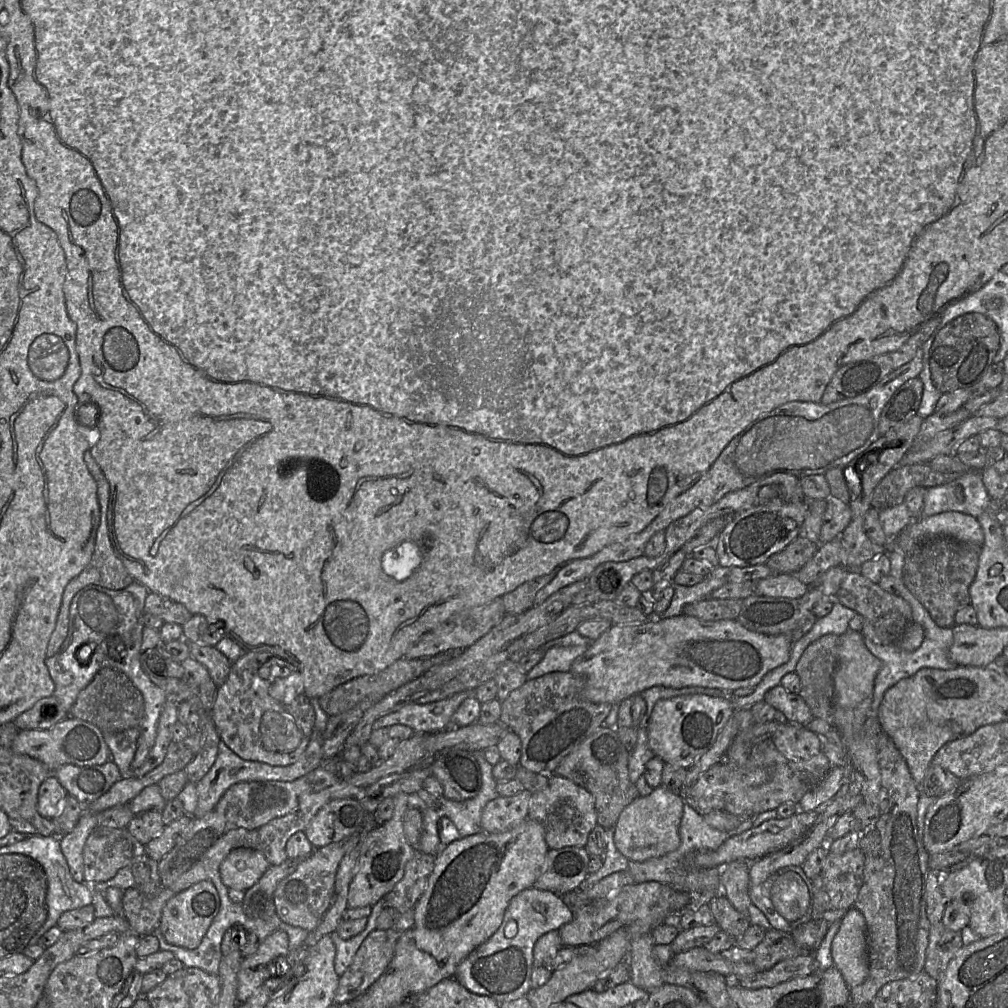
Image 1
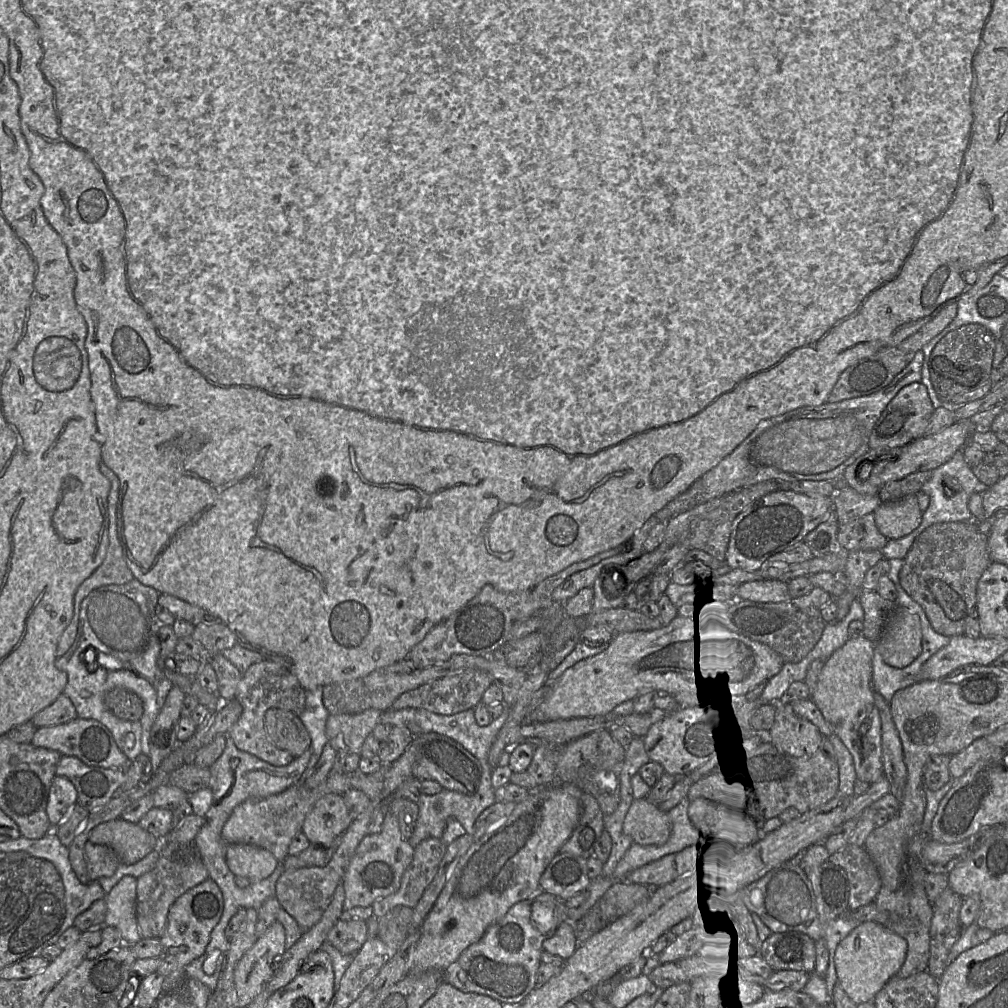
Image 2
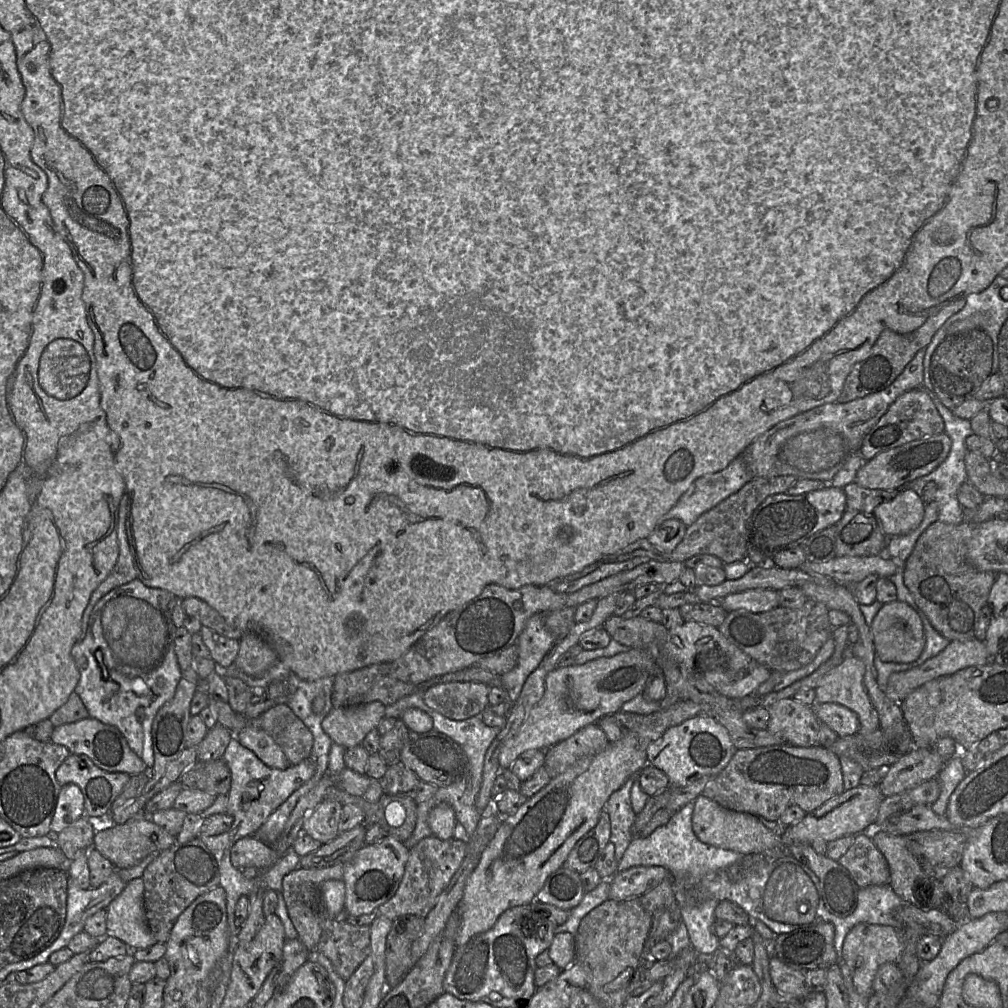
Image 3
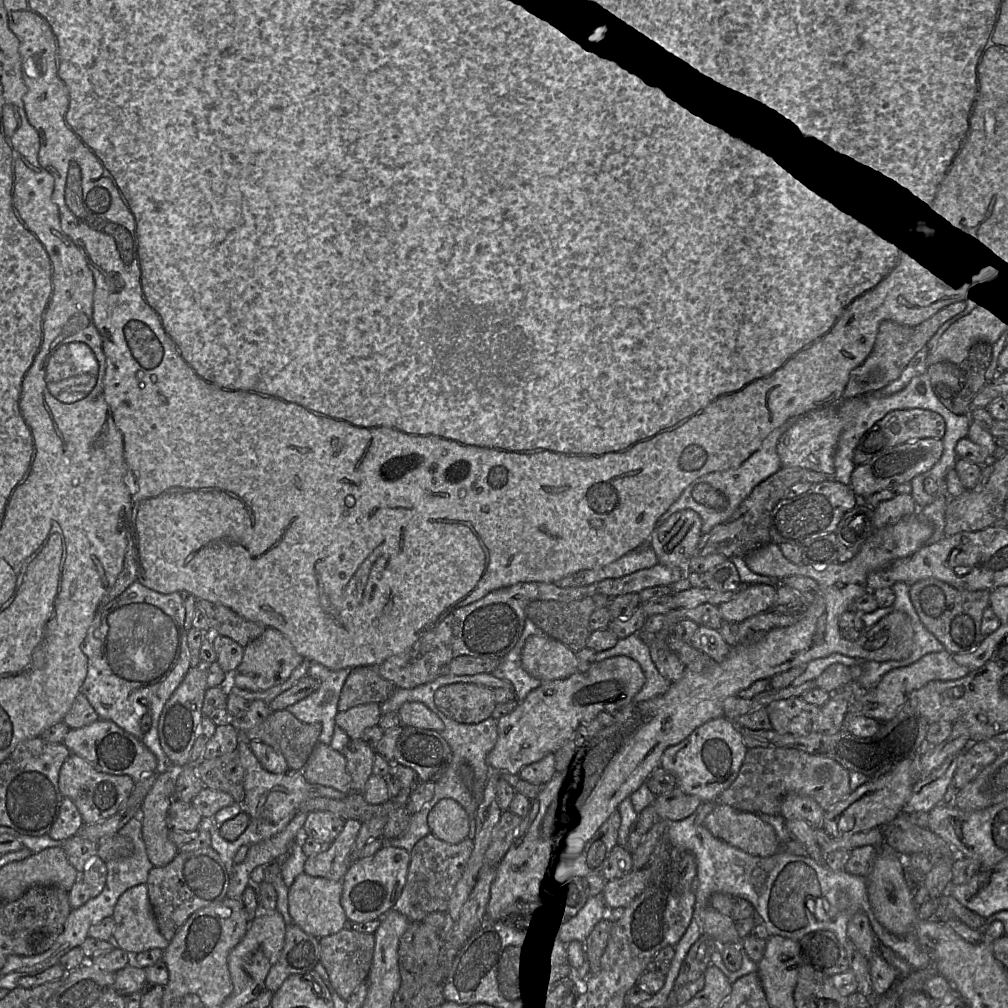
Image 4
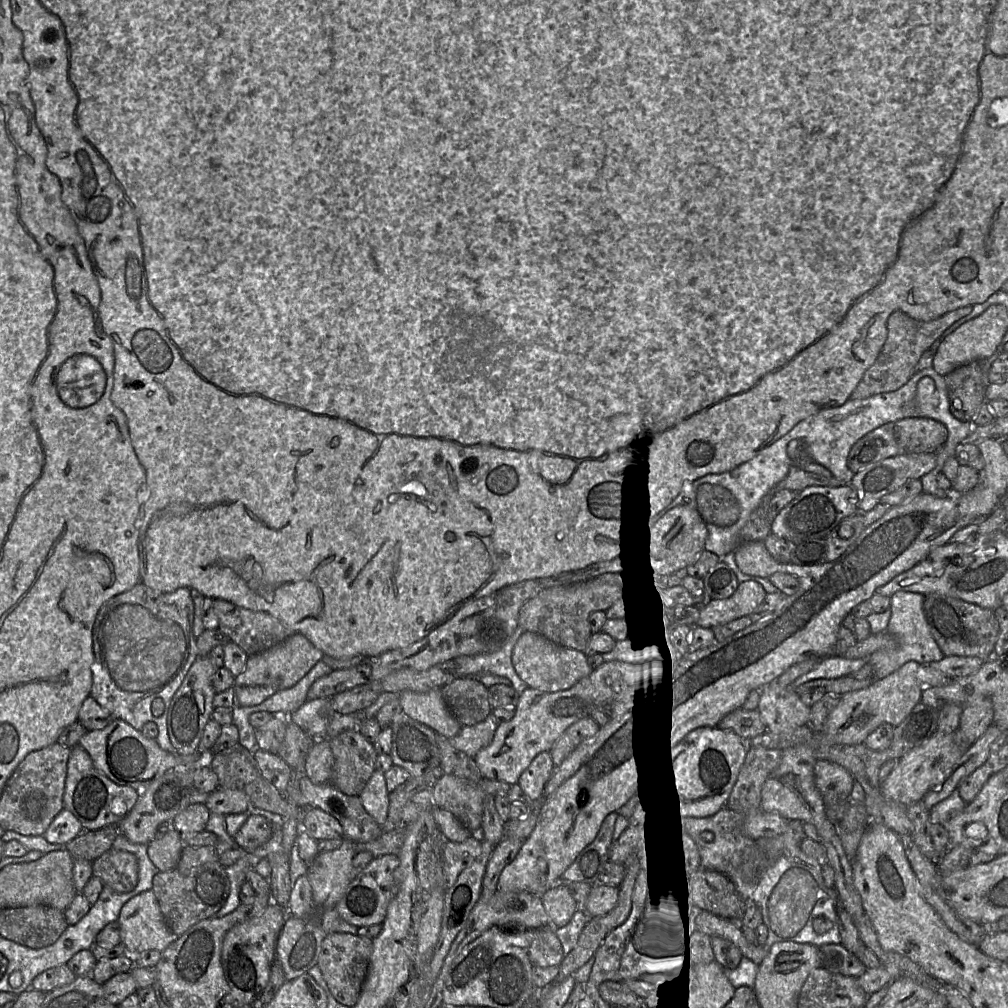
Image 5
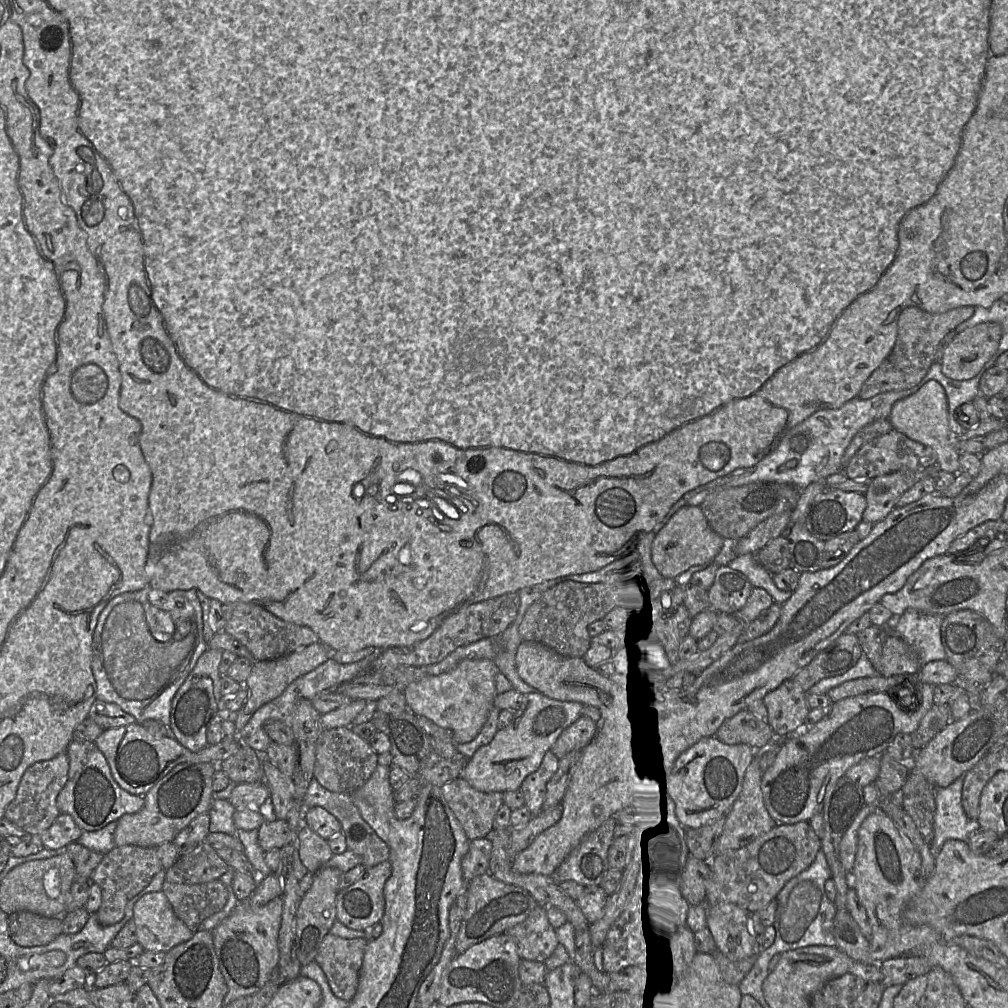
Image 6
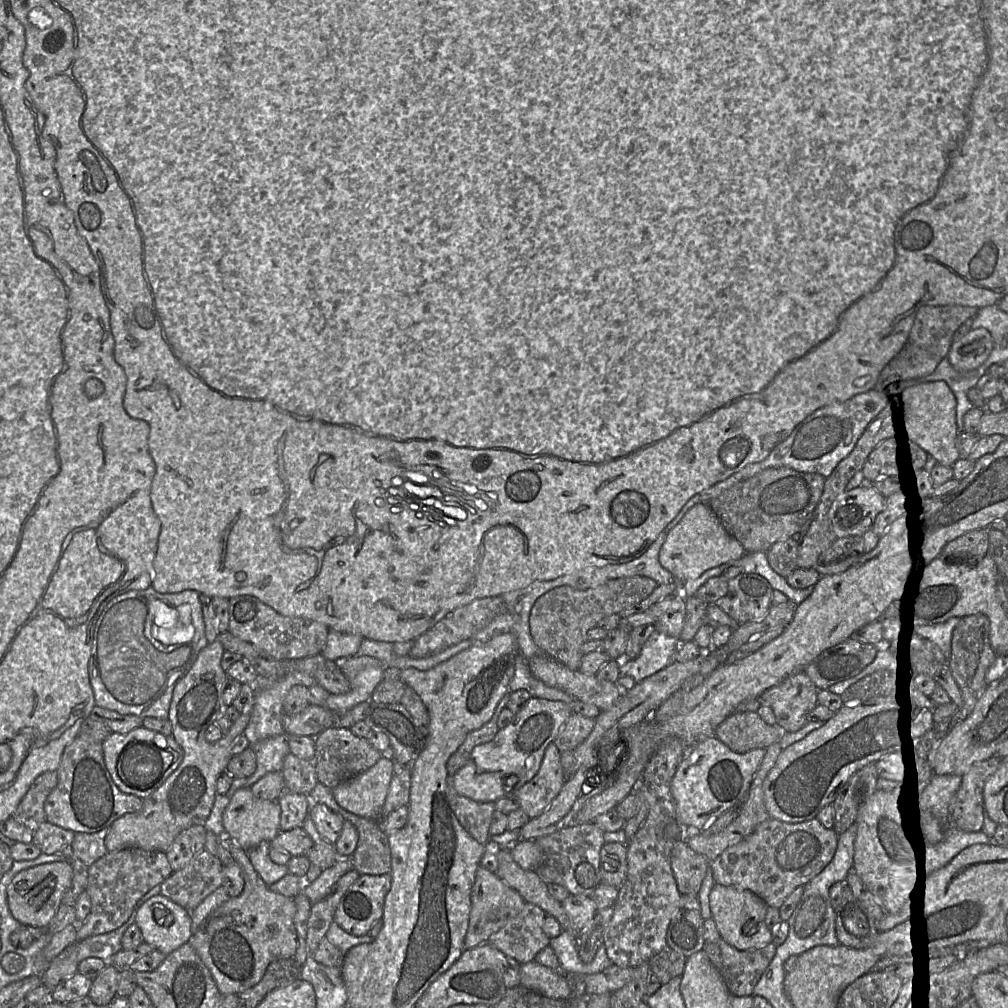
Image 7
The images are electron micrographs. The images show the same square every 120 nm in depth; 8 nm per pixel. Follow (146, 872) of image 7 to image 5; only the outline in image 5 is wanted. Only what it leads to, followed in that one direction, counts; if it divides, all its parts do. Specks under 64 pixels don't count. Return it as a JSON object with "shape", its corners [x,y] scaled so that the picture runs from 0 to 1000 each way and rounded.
{"shape":[[[110,841],[92,854],[91,868],[117,886],[129,885],[137,876],[136,850]]]}

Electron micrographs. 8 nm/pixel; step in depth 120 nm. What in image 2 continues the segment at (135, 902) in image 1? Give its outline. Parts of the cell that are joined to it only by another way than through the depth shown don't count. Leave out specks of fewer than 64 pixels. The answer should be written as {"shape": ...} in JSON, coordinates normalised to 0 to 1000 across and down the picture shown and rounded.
{"shape":[[[161,834],[154,859],[136,871],[135,912],[139,929],[145,932],[158,931],[165,919],[171,897],[185,884],[207,871],[193,835],[171,836]]]}

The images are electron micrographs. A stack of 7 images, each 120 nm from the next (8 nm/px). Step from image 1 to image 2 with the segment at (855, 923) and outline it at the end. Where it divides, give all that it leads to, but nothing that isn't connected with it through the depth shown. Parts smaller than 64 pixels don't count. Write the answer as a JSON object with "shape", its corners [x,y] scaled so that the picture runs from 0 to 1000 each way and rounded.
{"shape":[[[856,914],[830,938],[828,959],[833,978],[849,996],[864,994],[895,959],[900,946],[898,931],[868,914]]]}

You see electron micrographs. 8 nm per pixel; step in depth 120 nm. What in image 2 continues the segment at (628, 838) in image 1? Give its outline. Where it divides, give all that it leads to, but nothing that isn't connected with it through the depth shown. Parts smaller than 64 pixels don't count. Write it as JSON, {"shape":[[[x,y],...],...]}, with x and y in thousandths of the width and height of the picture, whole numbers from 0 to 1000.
{"shape":[[[629,793],[618,815],[618,825],[625,829],[628,836],[655,839],[661,836],[666,826],[666,816],[663,806],[654,803],[643,793]]]}

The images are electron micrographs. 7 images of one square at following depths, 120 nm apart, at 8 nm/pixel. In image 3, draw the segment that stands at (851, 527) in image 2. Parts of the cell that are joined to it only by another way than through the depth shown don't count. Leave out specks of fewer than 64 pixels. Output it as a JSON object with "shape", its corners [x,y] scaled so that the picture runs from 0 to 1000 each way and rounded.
{"shape":[[[855,508],[855,513],[858,513],[866,522],[863,531],[852,537],[846,539],[839,539],[834,534],[836,525],[829,526],[829,541],[828,552],[862,552],[877,549],[877,544],[881,533],[875,528],[872,523],[869,513],[865,508]]]}

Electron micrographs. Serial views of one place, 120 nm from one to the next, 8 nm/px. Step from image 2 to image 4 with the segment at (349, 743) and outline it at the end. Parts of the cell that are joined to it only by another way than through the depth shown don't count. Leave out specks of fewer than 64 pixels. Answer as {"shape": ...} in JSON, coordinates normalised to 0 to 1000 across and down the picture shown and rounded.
{"shape":[[[358,698],[335,706],[332,710],[332,718],[340,723],[348,734],[358,733],[365,721],[375,718],[377,710],[377,698]]]}

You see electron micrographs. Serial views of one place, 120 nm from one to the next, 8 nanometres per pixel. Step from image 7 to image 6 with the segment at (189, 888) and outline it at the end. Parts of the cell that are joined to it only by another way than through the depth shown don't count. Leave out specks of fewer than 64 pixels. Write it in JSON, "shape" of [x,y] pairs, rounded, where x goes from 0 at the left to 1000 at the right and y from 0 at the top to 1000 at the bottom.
{"shape":[[[206,836],[179,848],[164,865],[164,873],[177,877],[200,877],[218,872],[227,862],[226,856]]]}

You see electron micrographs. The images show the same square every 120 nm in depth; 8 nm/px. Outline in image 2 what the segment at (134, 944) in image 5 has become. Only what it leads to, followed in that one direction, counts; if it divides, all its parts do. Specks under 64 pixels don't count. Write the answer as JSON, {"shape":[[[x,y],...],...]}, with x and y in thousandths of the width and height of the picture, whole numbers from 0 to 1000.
{"shape":[[[125,869],[104,889],[104,918],[116,922],[128,938],[141,932],[135,912],[135,881],[136,872]]]}

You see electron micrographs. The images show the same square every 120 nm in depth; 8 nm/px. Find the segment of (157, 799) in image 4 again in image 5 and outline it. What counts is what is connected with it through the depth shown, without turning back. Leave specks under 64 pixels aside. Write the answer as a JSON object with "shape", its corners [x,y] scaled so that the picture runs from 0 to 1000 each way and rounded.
{"shape":[[[171,814],[163,816],[166,825],[159,827],[146,837],[146,846],[158,865],[168,865],[175,862],[184,837],[179,832]]]}

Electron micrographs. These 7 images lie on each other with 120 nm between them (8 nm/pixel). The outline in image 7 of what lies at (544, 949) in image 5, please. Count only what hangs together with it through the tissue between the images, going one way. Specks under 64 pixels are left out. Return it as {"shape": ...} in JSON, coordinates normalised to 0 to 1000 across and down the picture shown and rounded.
{"shape":[[[522,895],[517,905],[488,927],[483,936],[496,942],[507,953],[520,956],[531,952],[532,947],[546,938],[540,926],[542,905]]]}

